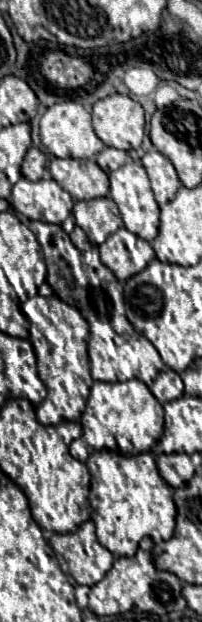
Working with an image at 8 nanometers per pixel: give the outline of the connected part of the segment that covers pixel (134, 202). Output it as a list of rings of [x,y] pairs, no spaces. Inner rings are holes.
[[[129,162],[129,164],[121,166],[119,170],[111,172],[109,180],[111,180],[111,198],[119,206],[121,220],[123,220],[125,228],[129,232],[133,232],[135,236],[151,242],[157,236],[157,230],[159,230],[159,206],[153,198],[149,178],[147,178],[143,166],[139,162]]]

